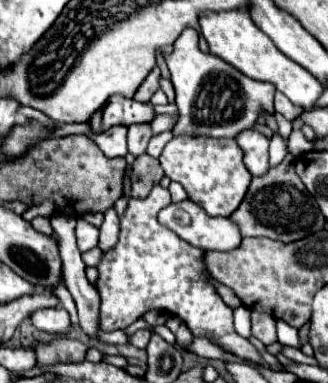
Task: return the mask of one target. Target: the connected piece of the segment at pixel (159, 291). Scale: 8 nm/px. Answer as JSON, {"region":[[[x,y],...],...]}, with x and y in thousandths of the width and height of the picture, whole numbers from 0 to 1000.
{"region":[[[473,486],[436,522],[393,522],[387,548],[369,564],[363,632],[314,663],[314,679],[296,695],[302,731],[290,747],[308,773],[308,862],[338,867],[387,856],[448,809],[509,809],[527,825],[546,825],[588,877],[649,888],[716,930],[820,956],[759,888],[716,867],[710,809],[686,799],[655,752],[631,742],[625,695],[613,684],[619,653],[552,627],[534,606],[479,580],[479,554],[515,527],[515,496],[491,486]]]}

